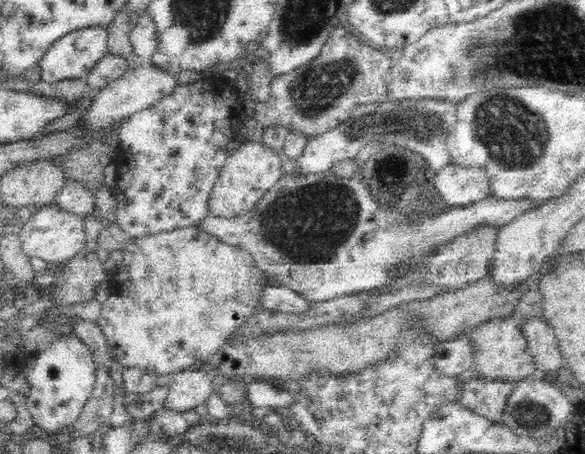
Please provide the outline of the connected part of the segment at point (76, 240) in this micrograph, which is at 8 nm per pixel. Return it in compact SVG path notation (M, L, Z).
M45 205L37 209L17 235L25 255L37 257L49 263L63 262L77 257L79 251L85 251L87 241L84 217L62 210L56 205Z

